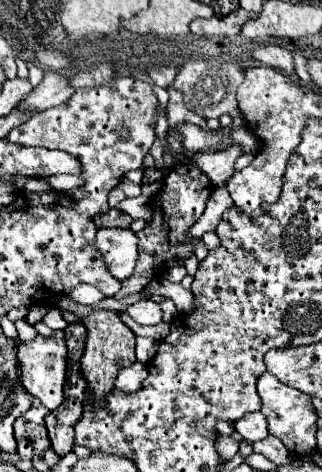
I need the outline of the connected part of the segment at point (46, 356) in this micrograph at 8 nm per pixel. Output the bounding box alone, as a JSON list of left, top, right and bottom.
[19,330,67,410]

